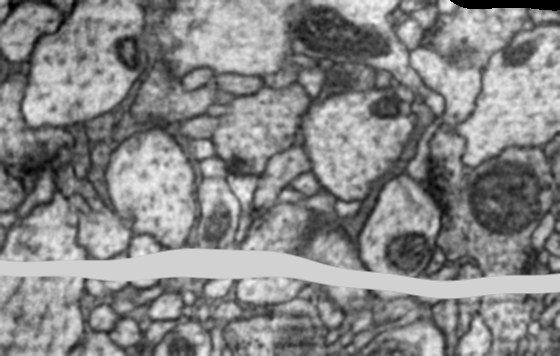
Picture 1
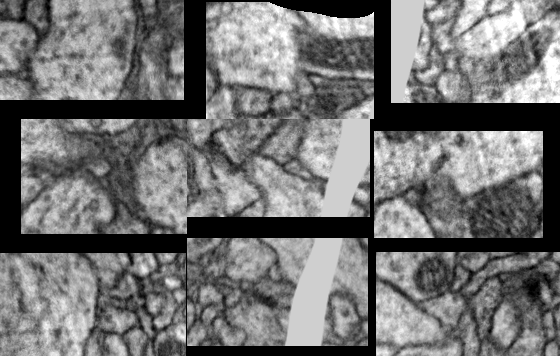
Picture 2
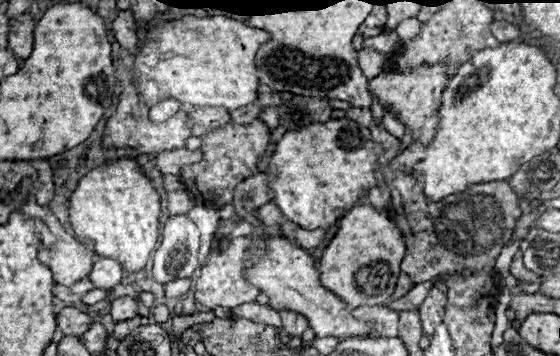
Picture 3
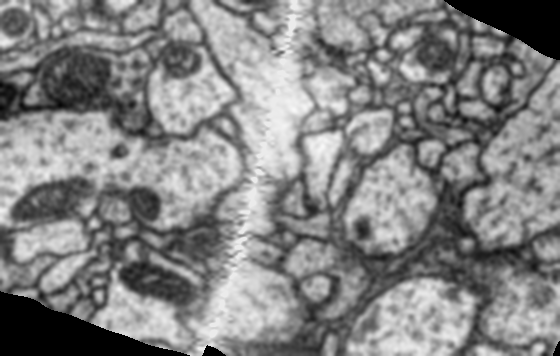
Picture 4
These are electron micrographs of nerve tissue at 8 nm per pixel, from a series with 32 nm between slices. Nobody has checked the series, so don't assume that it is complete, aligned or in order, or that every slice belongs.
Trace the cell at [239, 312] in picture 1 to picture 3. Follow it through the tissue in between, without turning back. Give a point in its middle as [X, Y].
[187, 307]

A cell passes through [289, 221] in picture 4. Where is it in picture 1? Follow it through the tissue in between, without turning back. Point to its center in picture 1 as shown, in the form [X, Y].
[200, 127]

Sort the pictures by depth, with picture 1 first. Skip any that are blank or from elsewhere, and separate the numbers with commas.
1, 3, 2, 4

